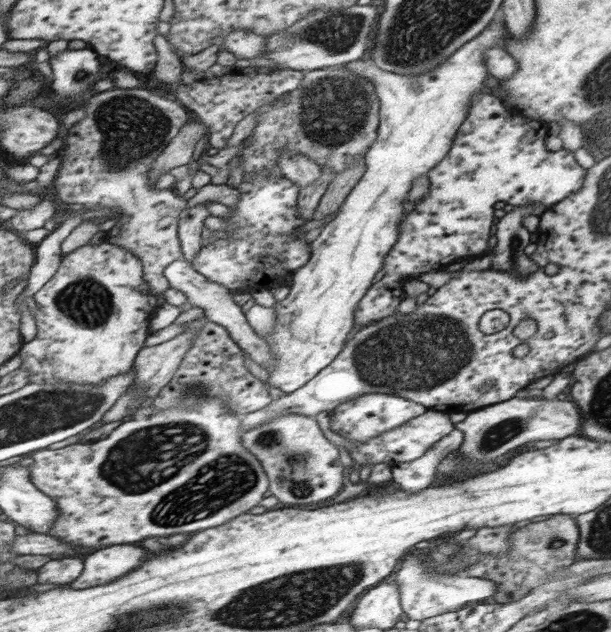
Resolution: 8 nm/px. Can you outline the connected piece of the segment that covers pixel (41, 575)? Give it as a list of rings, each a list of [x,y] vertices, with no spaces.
[[[77,556],[52,557],[49,562],[37,569],[37,582],[57,586],[69,585],[83,574],[83,566],[83,560]]]

